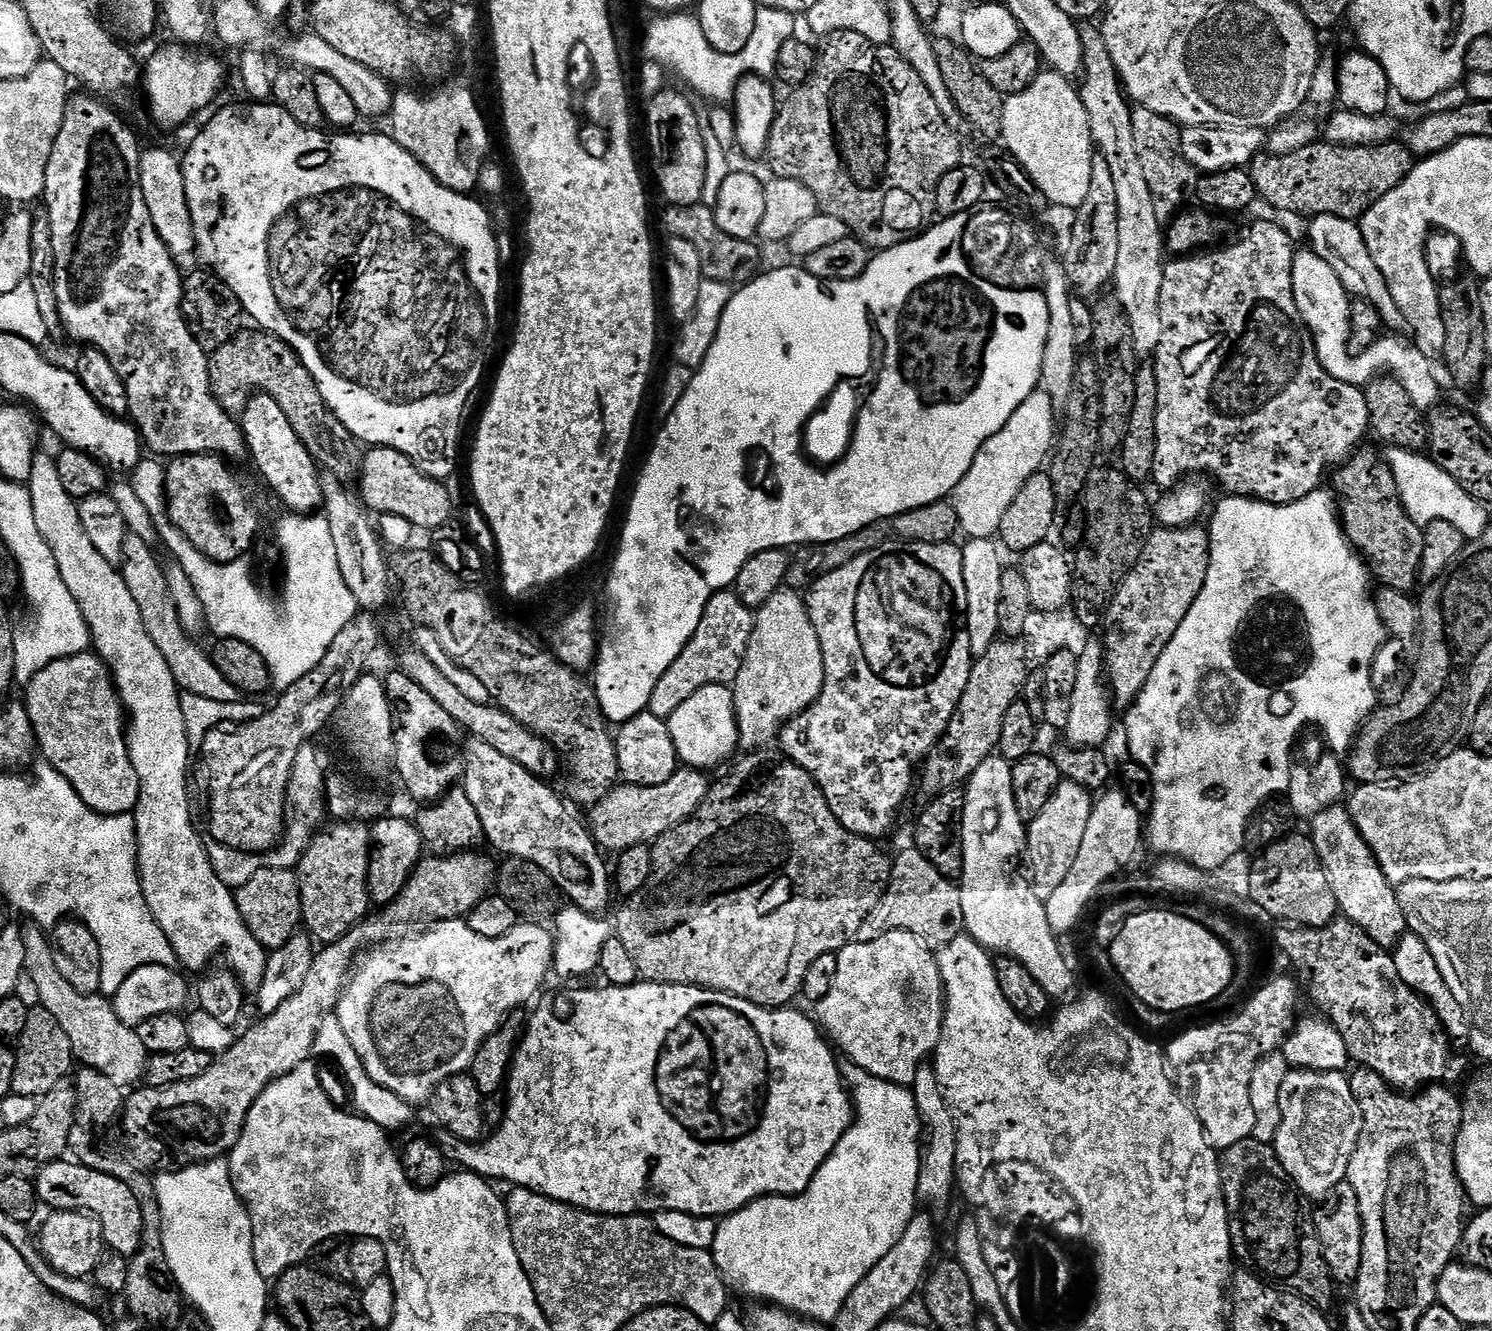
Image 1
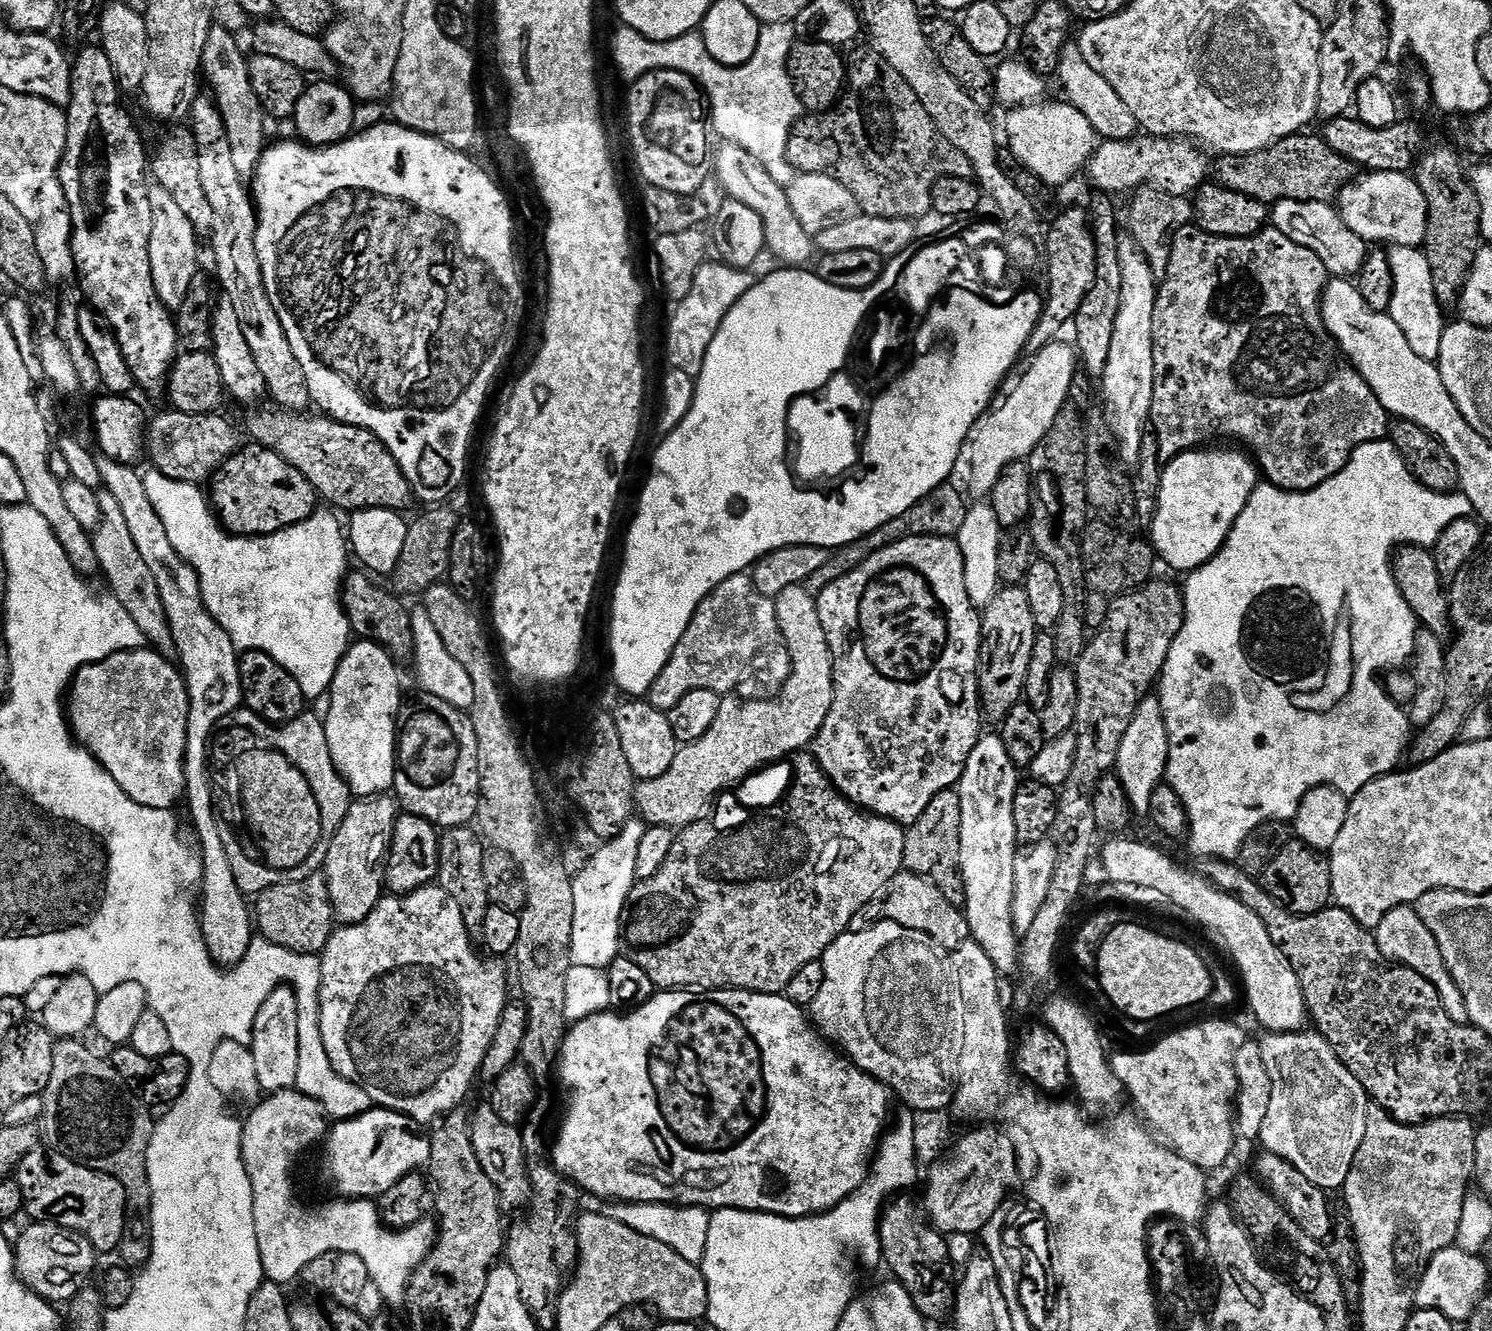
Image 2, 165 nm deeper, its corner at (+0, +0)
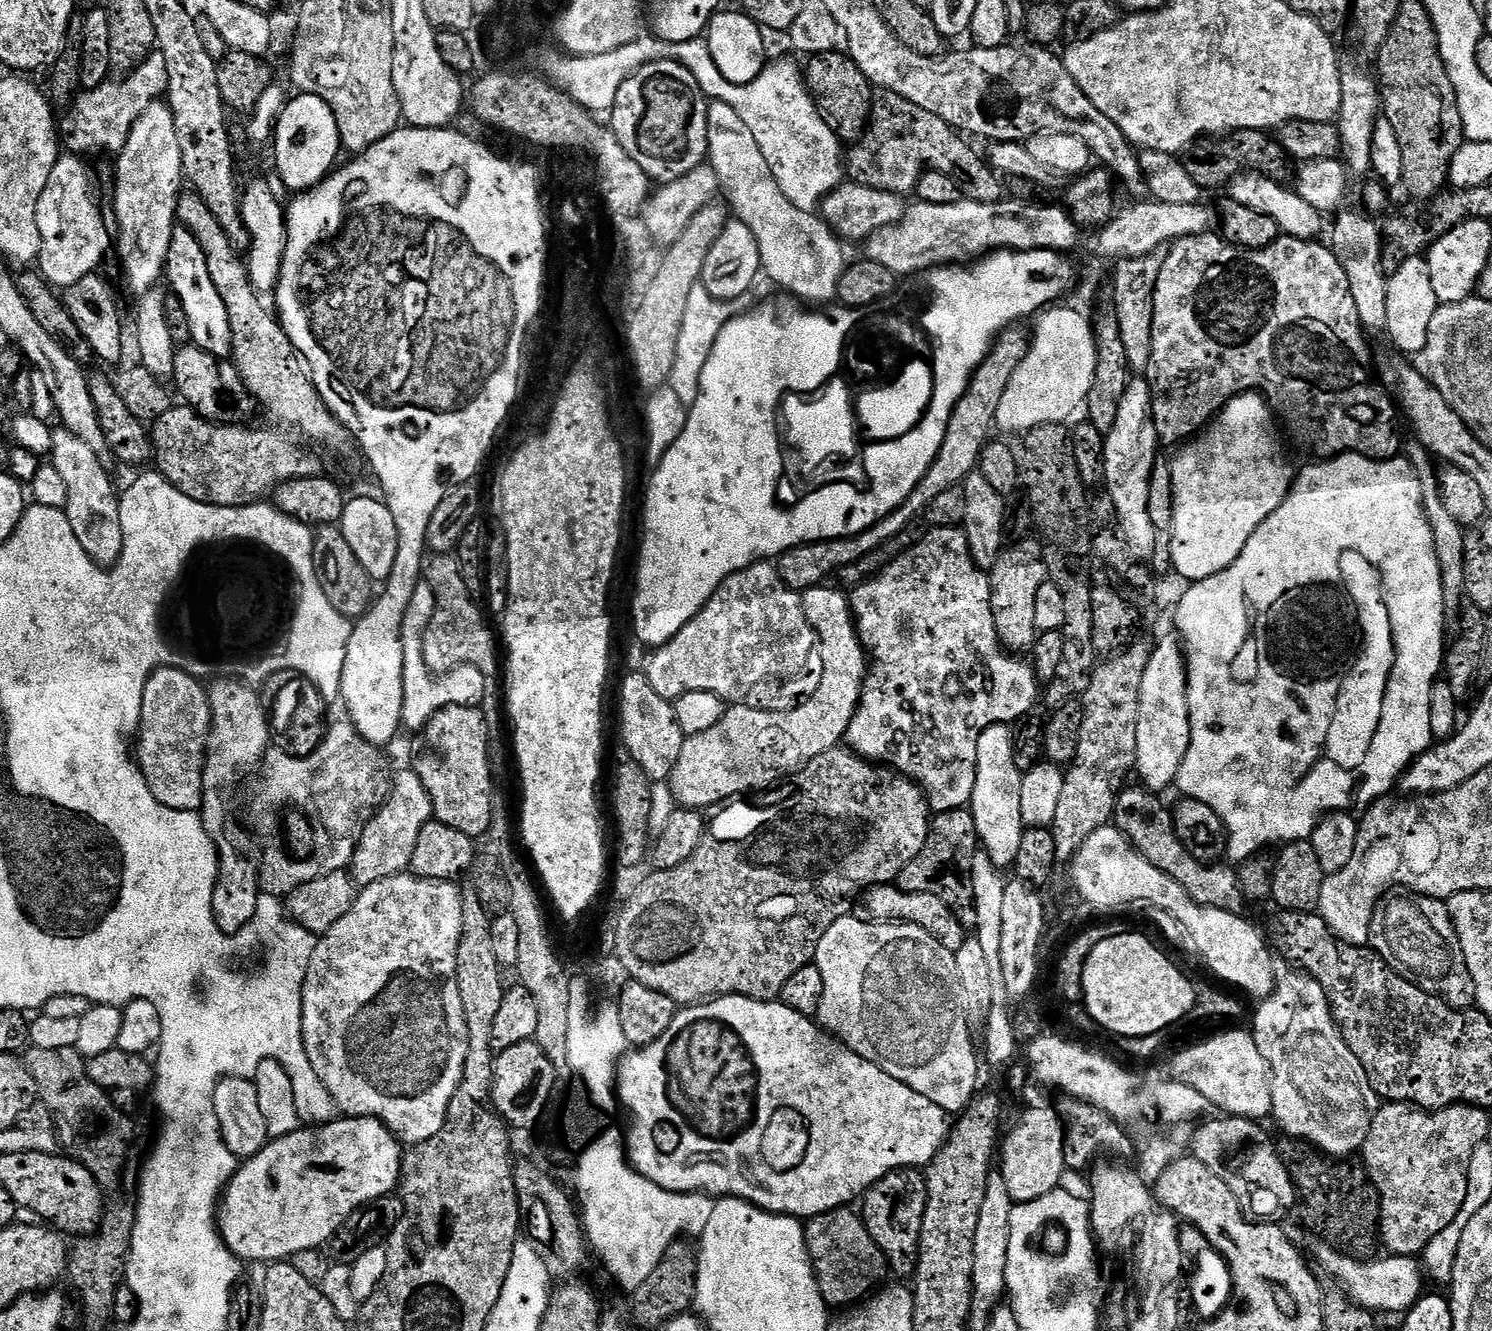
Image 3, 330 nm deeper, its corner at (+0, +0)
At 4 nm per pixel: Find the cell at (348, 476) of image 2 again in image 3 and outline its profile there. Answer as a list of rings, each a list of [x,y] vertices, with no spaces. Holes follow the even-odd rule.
[[[177,347],[171,379],[174,383],[176,382],[176,388],[180,391],[181,398],[184,399],[181,401],[199,416],[214,424],[232,426],[237,422],[244,422],[240,420],[246,419],[247,416],[254,415],[256,408],[258,412],[257,401],[250,395],[250,389],[241,369],[232,363],[231,359],[216,357],[202,348]]]

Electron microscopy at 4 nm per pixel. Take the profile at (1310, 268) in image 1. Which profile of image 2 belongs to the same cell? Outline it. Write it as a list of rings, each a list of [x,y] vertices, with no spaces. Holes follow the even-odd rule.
[[[1329,279],[1328,285],[1324,288],[1324,299],[1321,301],[1320,309],[1337,348],[1347,356],[1352,367],[1360,371],[1361,378],[1370,386],[1370,390],[1374,390],[1378,402],[1382,402],[1389,417],[1416,423],[1445,445],[1454,438],[1461,439],[1470,433],[1472,427],[1468,425],[1466,418],[1462,418],[1454,398],[1450,398],[1450,390],[1446,390],[1446,382],[1442,382],[1439,367],[1433,361],[1418,358],[1418,354],[1410,350],[1410,342],[1406,342],[1406,334],[1398,330],[1398,322],[1394,322],[1394,318],[1387,312],[1375,312],[1368,308],[1357,285],[1351,279]]]

